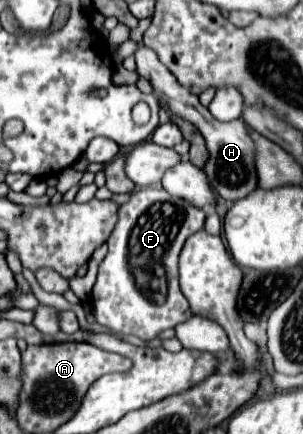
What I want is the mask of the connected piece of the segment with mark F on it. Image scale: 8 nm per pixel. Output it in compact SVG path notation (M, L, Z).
M136 189L128 203L120 207L118 223L108 239L108 253L98 269L98 279L92 289L92 307L96 321L124 335L136 335L144 341L158 337L164 329L174 329L178 323L184 323L192 317L188 299L178 287L178 255L184 247L184 241L204 227L204 211L180 201L178 197L168 195L164 189Z

